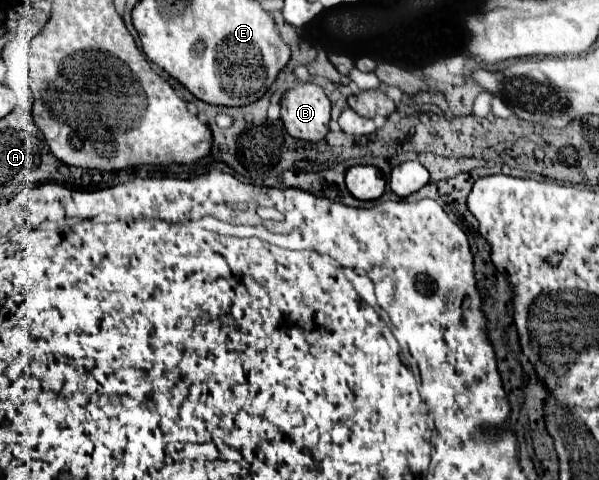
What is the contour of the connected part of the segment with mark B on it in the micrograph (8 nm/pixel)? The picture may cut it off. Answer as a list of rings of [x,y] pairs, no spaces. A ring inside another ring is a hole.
[[[299,83],[283,95],[281,119],[291,137],[317,143],[329,131],[331,101],[321,85]]]

